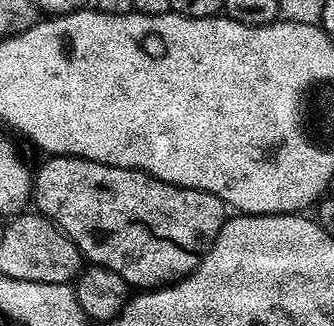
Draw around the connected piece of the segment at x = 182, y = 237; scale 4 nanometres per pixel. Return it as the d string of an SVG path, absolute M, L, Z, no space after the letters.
M58 155L46 160L31 179L31 199L36 210L64 232L90 264L111 269L126 284L134 283L137 289L156 289L191 274L225 224L227 205L206 191L177 187L145 171L112 167L94 159Z

